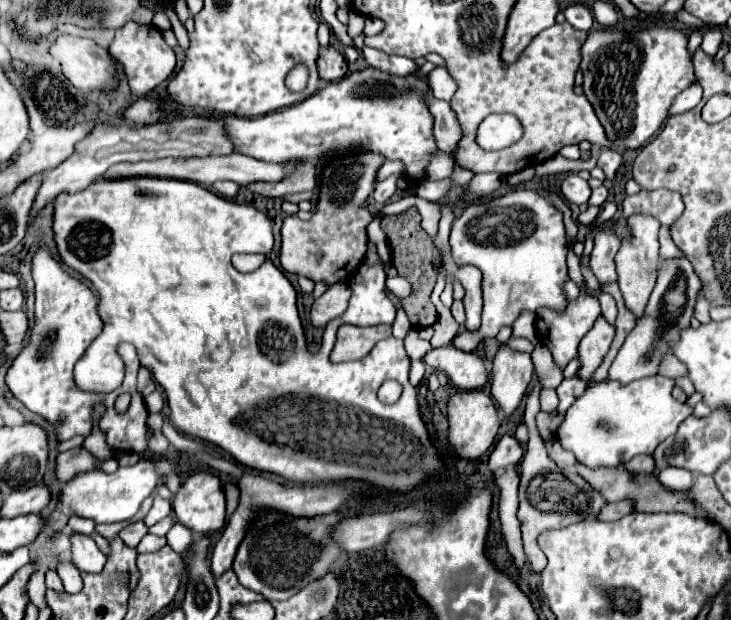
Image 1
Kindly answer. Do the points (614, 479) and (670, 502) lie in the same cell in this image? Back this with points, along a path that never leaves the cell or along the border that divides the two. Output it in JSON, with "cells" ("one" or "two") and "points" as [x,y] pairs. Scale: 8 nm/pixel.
{"cells":"one","points":[[642,493]]}

